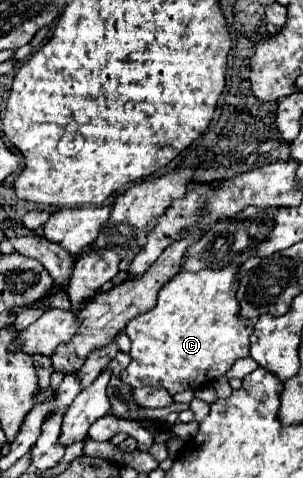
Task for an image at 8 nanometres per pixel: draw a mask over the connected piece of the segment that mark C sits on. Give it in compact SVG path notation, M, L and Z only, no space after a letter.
M223 268L223 270L201 270L201 272L179 272L173 280L169 280L159 290L159 300L153 310L139 314L133 318L125 332L131 338L131 362L121 372L121 380L139 386L155 386L165 388L169 394L177 394L183 390L197 390L199 386L213 382L233 366L235 360L247 358L249 352L249 336L253 334L253 320L239 318L239 300L235 298L235 290L239 286L237 278L239 268Z

